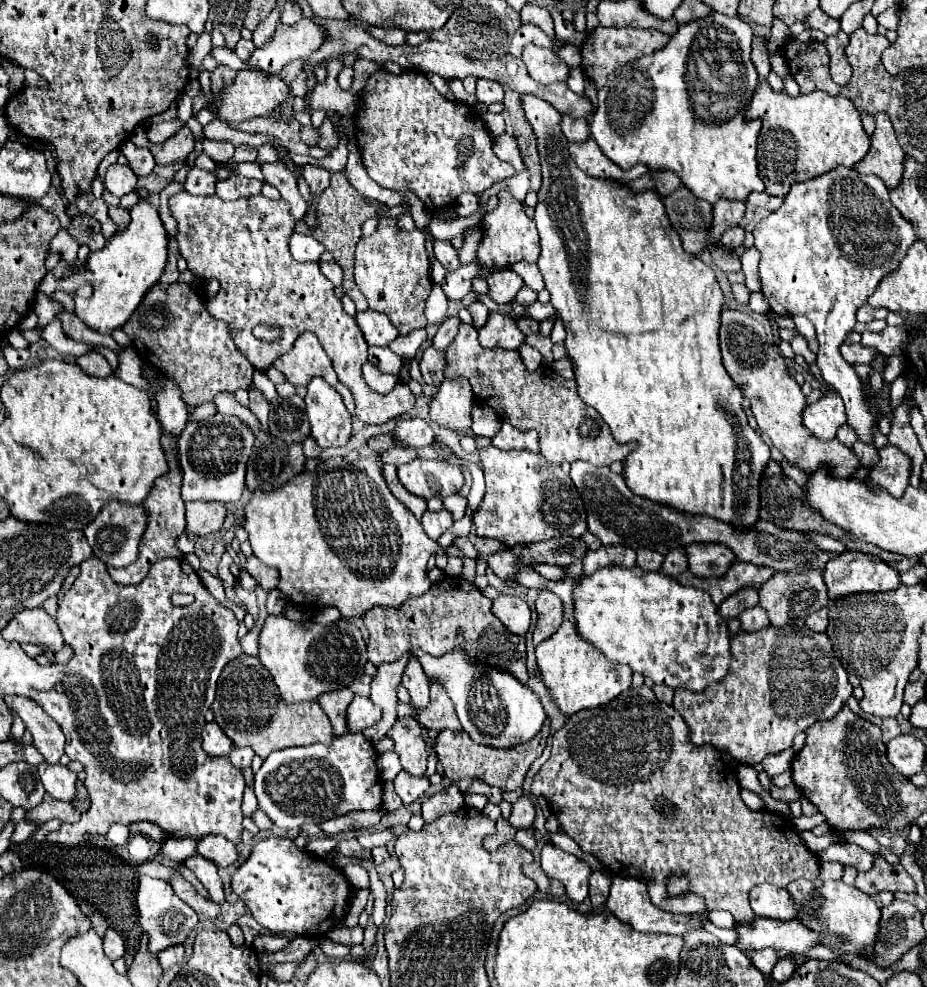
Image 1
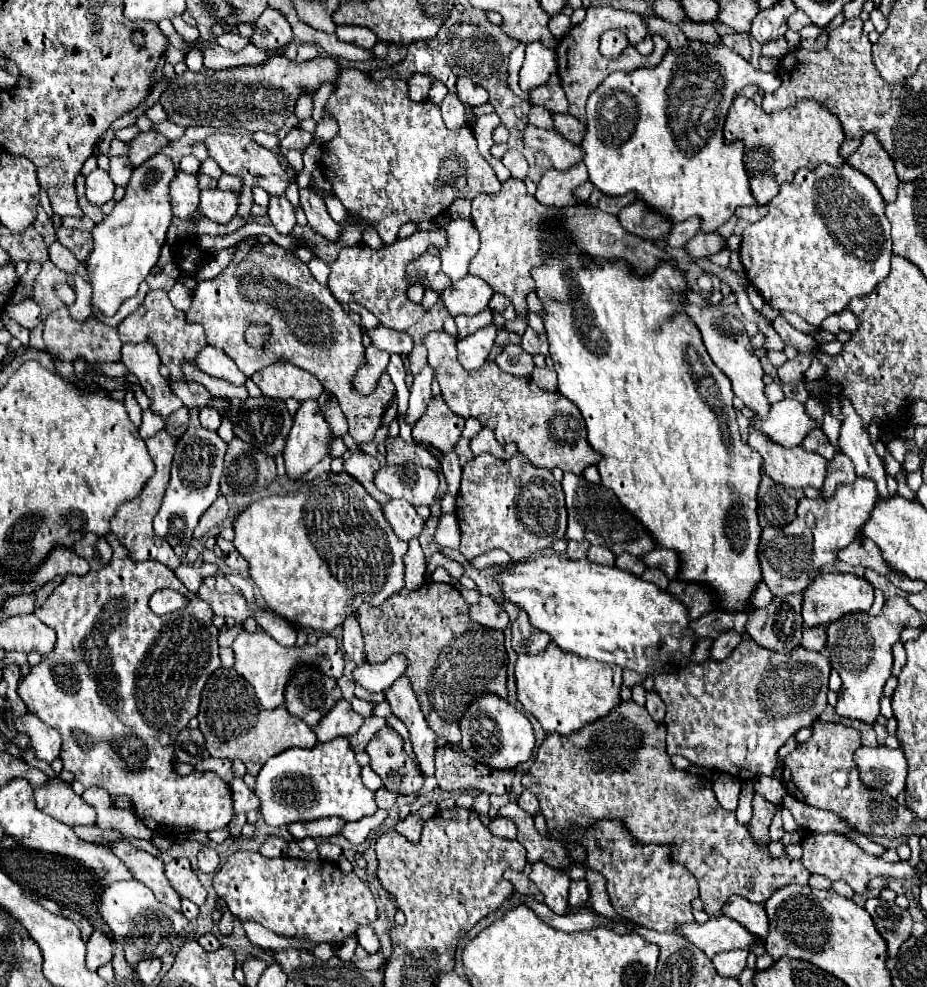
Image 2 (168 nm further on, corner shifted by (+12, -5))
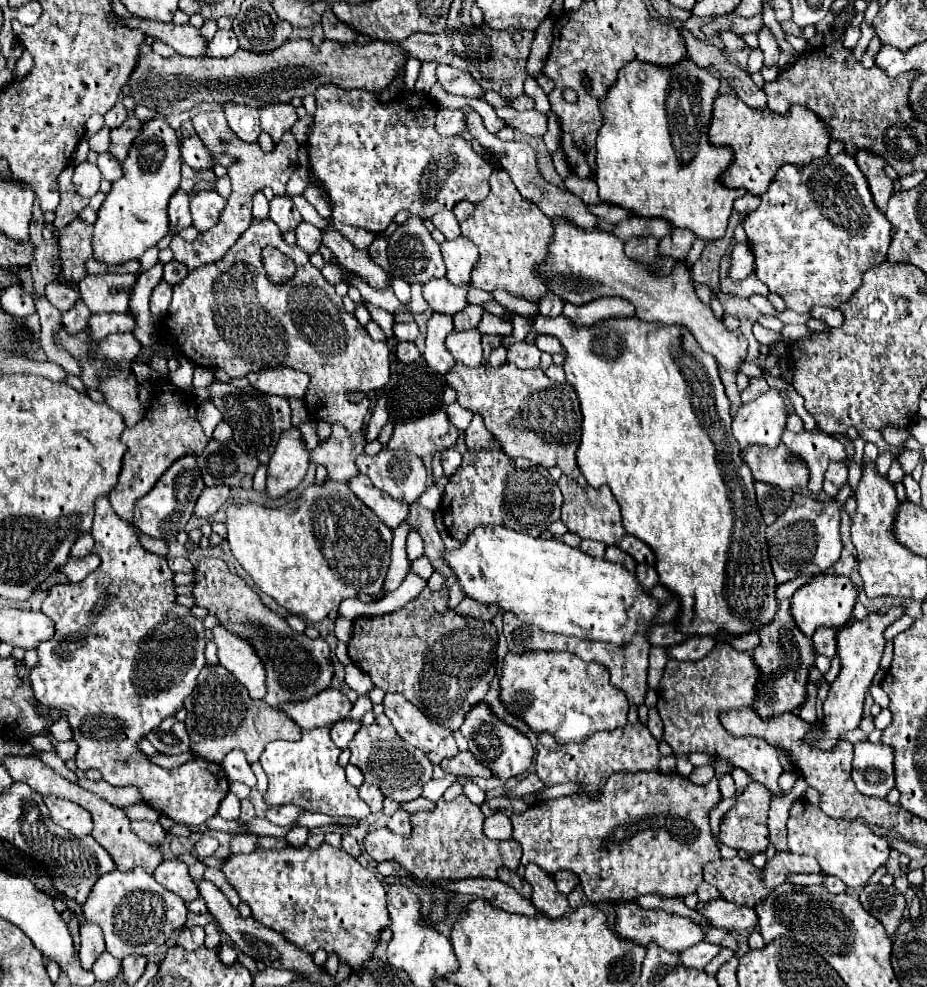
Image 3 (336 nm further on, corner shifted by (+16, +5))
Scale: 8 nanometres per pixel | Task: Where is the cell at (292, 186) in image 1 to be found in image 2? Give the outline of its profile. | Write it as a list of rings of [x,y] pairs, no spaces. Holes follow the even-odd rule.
[[[270,196],[270,206],[268,206],[268,216],[272,220],[272,226],[280,234],[290,234],[292,228],[296,226],[296,214],[294,206],[286,198]]]

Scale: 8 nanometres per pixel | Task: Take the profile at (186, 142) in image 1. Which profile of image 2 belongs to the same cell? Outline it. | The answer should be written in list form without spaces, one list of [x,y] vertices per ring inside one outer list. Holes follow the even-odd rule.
[[[140,132],[134,140],[128,142],[128,160],[136,168],[150,156],[158,154],[168,144],[168,138],[158,132]]]

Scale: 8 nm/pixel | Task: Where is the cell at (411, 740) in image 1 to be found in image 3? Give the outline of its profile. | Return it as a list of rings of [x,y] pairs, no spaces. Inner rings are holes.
[[[384,714],[376,716],[370,726],[362,726],[348,748],[352,752],[350,762],[362,770],[366,782],[378,786],[386,798],[394,798],[400,804],[418,798],[422,786],[432,780],[432,764],[428,756],[422,750],[408,746],[408,742],[398,736],[392,722]]]

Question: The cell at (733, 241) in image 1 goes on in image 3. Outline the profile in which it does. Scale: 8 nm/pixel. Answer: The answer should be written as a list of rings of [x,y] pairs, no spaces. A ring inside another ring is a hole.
[[[674,228],[670,236],[660,240],[660,254],[672,256],[676,260],[684,260],[688,250],[692,248],[692,242],[696,240],[696,234],[692,234],[686,228]]]

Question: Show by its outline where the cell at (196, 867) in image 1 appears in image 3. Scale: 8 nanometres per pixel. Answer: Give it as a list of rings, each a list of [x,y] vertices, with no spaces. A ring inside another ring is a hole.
[[[180,858],[164,860],[156,868],[154,878],[166,890],[178,894],[184,902],[190,902],[190,900],[198,898],[198,888],[196,888],[196,884],[194,884],[194,880],[192,880],[192,876],[188,872],[188,866]]]

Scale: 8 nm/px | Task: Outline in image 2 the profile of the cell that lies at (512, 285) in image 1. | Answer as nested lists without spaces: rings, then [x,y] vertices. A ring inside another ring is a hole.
[[[468,274],[462,280],[452,282],[448,288],[440,290],[440,300],[452,318],[458,314],[474,316],[488,308],[492,294],[492,288],[488,288],[484,280]]]

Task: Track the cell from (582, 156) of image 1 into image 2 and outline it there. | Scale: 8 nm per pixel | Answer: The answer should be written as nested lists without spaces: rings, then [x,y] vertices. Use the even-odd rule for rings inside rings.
[[[526,126],[524,146],[544,152],[558,170],[566,170],[572,164],[582,162],[582,156],[584,156],[580,146],[572,146],[556,130],[542,130],[536,126]]]

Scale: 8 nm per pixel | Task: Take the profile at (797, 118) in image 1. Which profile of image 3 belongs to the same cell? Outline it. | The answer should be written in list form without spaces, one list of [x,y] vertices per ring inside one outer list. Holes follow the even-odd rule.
[[[720,94],[714,100],[708,138],[714,146],[730,146],[734,150],[734,162],[724,172],[722,182],[728,188],[744,188],[754,196],[762,196],[768,190],[784,164],[804,166],[812,158],[824,158],[830,144],[828,124],[812,114],[808,106],[792,106],[786,116],[780,116],[768,108],[750,108],[736,94]]]

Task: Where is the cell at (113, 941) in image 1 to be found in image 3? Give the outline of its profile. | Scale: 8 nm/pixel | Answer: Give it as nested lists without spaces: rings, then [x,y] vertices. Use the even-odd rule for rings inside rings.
[[[84,922],[80,926],[80,938],[82,938],[82,944],[80,944],[80,964],[84,966],[84,970],[92,970],[94,960],[106,950],[104,948],[102,930],[96,924]]]

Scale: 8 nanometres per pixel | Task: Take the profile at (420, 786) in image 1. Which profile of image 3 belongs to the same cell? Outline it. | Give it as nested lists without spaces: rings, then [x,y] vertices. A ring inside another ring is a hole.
[[[362,784],[360,786],[360,798],[364,798],[370,806],[372,812],[380,812],[382,810],[382,802],[384,802],[384,794],[372,786],[372,784]]]

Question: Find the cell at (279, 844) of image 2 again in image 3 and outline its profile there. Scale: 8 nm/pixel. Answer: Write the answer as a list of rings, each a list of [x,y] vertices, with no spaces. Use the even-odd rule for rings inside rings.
[[[236,834],[230,842],[230,852],[238,854],[250,854],[258,846],[258,836],[256,834]]]

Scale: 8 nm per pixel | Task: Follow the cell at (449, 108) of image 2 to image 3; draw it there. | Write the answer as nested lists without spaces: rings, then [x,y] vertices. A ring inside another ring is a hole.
[[[440,108],[436,114],[436,130],[442,136],[462,136],[472,138],[466,130],[466,118],[460,108]]]

